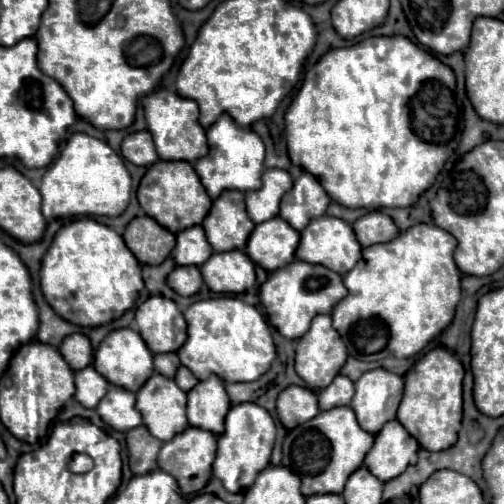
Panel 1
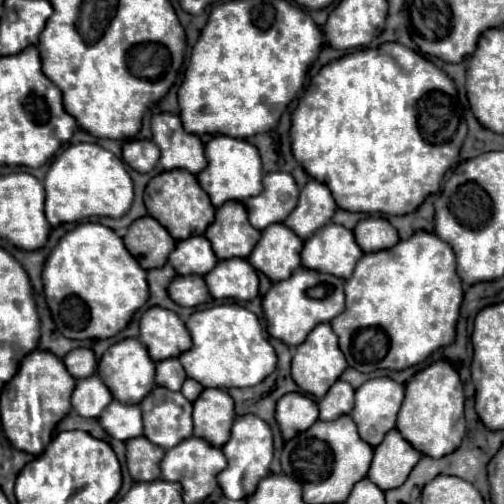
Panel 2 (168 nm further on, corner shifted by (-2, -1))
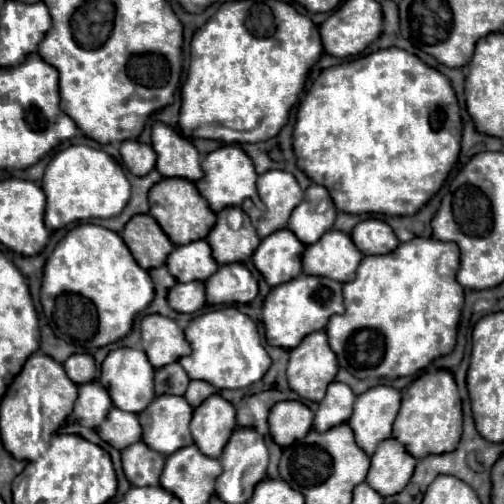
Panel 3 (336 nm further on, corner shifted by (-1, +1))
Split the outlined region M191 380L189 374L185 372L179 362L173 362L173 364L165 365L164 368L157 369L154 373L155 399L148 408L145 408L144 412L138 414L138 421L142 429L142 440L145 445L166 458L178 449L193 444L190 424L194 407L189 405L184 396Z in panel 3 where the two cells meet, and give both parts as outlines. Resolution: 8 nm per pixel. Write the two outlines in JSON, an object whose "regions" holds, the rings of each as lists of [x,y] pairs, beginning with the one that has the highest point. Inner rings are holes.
{"regions":[[[[173,362],[154,373],[154,391],[156,396],[184,396],[191,380],[179,362]]],[[[160,395],[155,396],[144,412],[138,414],[138,421],[141,424],[142,440],[149,449],[161,453],[166,458],[178,449],[193,444],[190,424],[193,418],[194,407],[191,407],[185,396]]]]}

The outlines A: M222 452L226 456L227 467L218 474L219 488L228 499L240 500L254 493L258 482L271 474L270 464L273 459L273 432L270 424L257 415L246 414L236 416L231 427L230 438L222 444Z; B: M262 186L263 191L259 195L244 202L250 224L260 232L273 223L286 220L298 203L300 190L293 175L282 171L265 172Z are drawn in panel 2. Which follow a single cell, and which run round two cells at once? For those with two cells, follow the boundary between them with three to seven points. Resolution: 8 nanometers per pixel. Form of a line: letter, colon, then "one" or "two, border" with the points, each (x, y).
A: one
B: one

